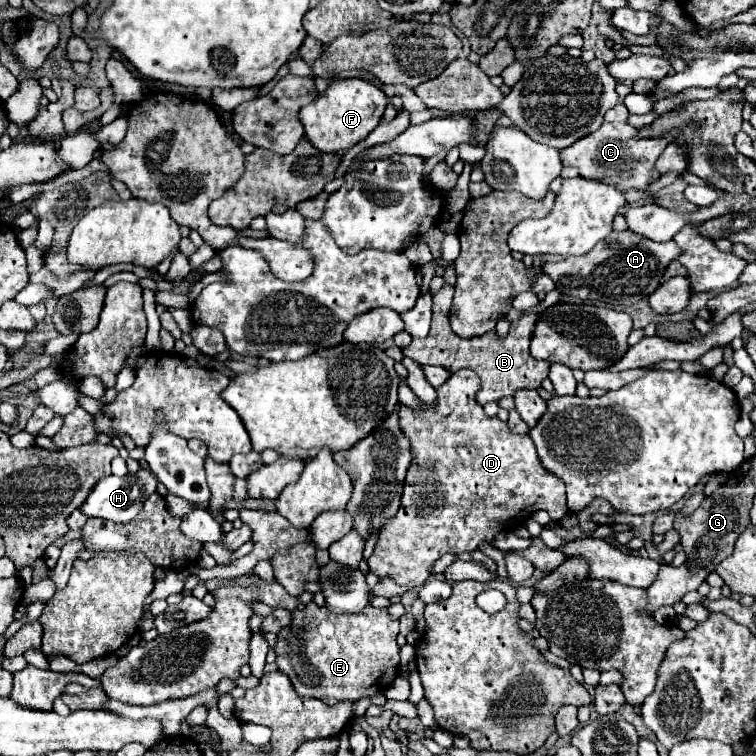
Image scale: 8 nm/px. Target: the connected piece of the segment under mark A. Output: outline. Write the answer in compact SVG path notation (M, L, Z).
M612 231L602 243L598 243L586 255L566 257L556 263L544 263L542 271L554 279L556 289L562 295L628 305L638 299L648 299L648 295L652 295L652 291L656 291L662 285L662 277L670 261L678 259L680 255L682 249L674 241L656 243L632 231Z

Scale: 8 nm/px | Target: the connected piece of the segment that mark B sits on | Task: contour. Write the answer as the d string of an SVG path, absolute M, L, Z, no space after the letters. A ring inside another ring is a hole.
M444 283L440 291L432 295L434 307L432 307L432 327L430 333L422 339L412 339L408 347L404 347L404 357L414 359L422 365L440 365L450 373L456 373L460 369L472 369L480 377L480 391L476 393L476 401L480 405L488 401L498 401L504 395L514 395L518 389L536 389L548 377L550 363L542 363L530 355L530 339L534 333L534 327L538 323L538 311L520 313L516 309L510 309L506 319L510 321L510 331L502 339L496 331L488 331L482 337L458 337L450 329L450 307L452 307L452 295L454 285Z

